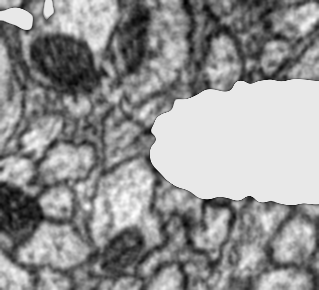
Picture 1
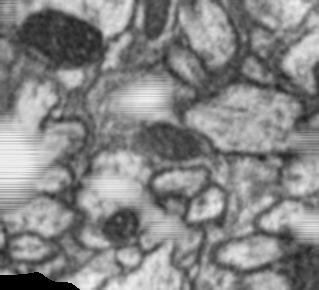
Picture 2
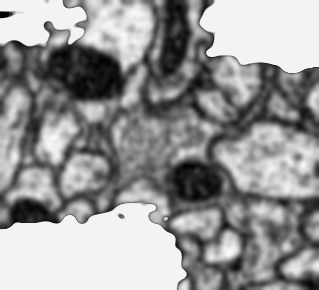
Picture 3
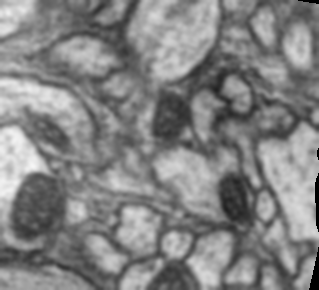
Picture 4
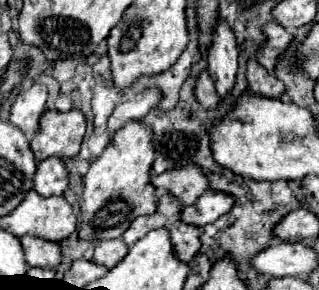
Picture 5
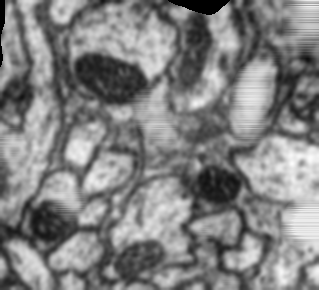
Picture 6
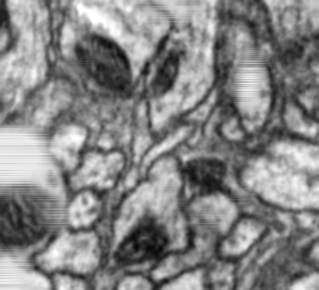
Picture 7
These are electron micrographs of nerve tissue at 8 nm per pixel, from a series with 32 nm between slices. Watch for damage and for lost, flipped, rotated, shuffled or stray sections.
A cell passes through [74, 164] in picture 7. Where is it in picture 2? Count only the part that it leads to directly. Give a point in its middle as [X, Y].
[33, 99]

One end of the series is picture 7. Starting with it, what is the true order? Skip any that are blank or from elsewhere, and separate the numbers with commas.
7, 5, 4, 1, 6, 3, 2

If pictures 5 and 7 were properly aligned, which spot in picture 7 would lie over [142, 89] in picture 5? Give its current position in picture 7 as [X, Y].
[171, 128]

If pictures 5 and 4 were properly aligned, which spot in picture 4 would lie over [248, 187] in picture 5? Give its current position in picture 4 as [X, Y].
[221, 55]

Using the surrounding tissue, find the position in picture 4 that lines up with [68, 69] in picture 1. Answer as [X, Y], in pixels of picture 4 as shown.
[44, 208]

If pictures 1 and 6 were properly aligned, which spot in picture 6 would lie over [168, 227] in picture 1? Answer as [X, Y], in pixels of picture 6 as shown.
[202, 247]

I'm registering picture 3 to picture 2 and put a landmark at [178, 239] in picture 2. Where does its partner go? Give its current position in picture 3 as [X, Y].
[194, 279]

